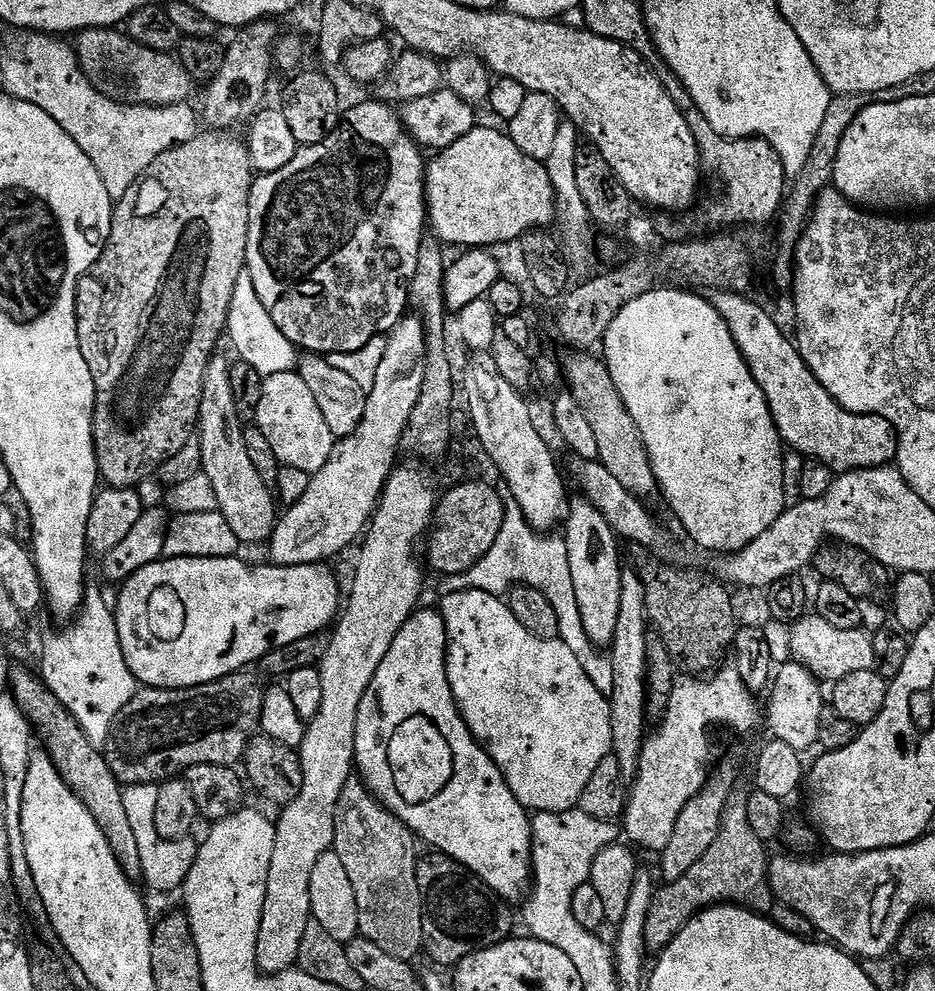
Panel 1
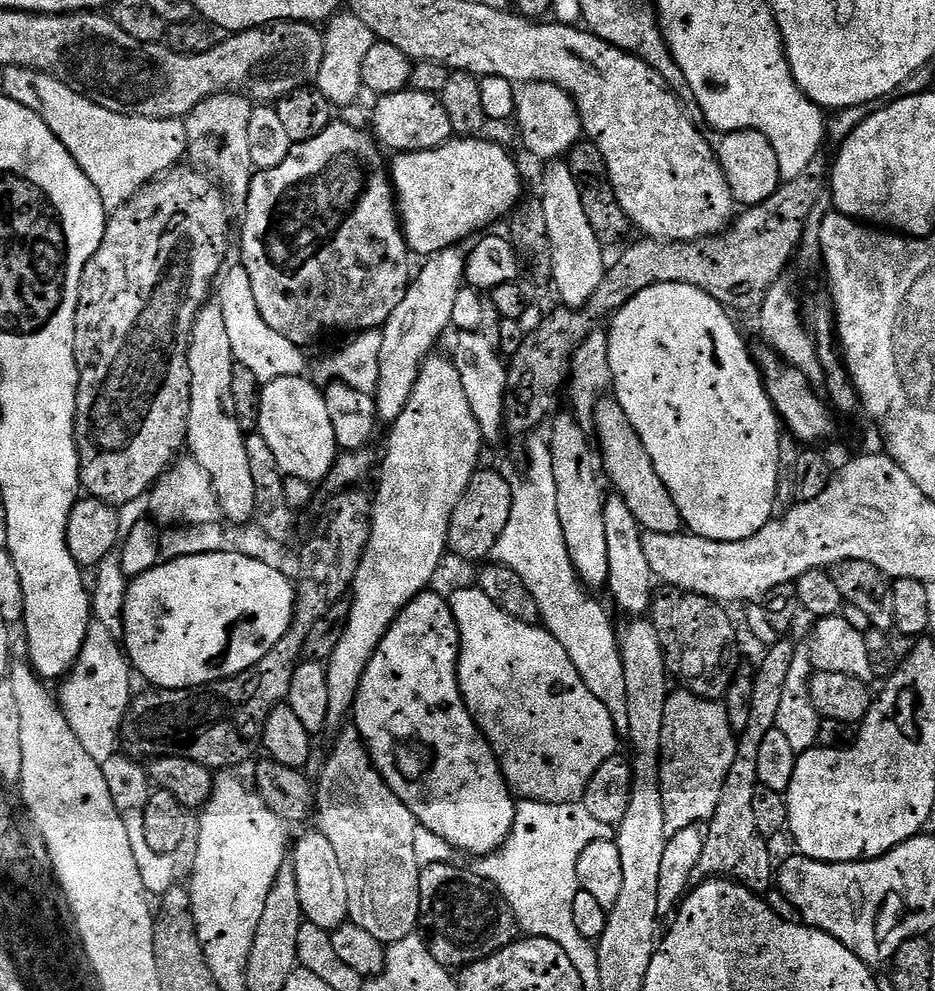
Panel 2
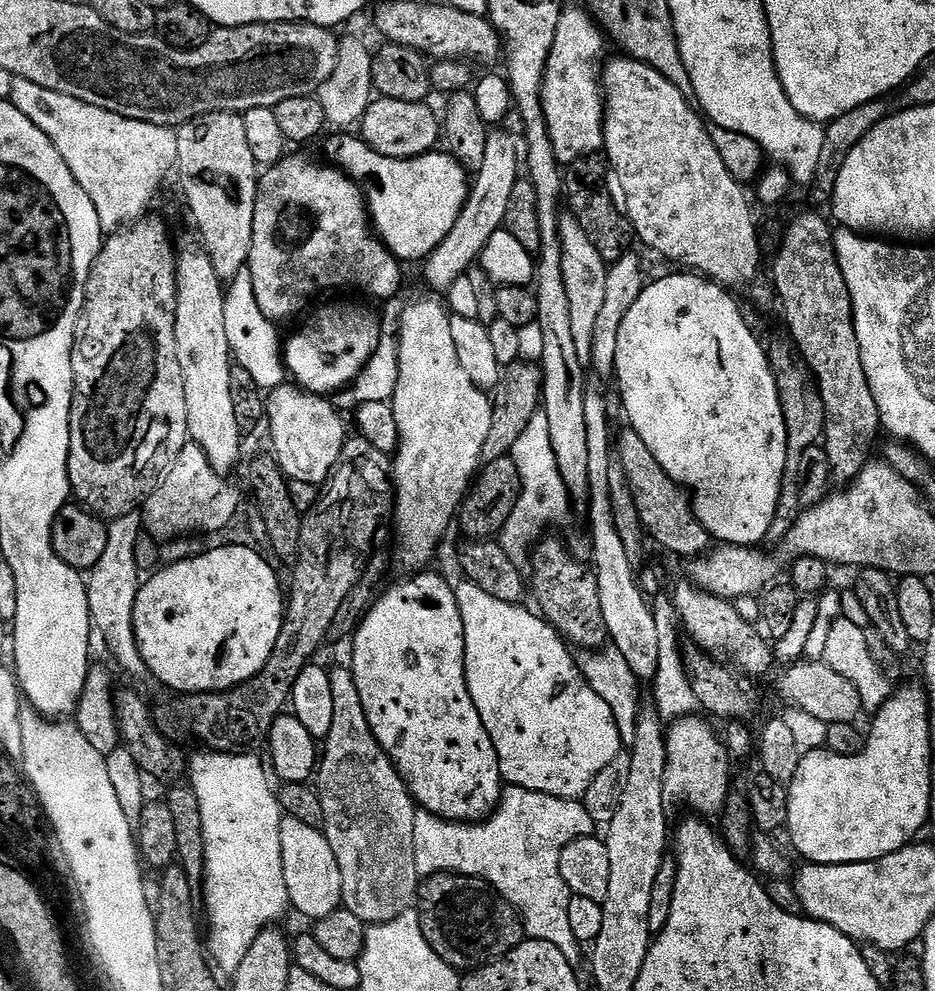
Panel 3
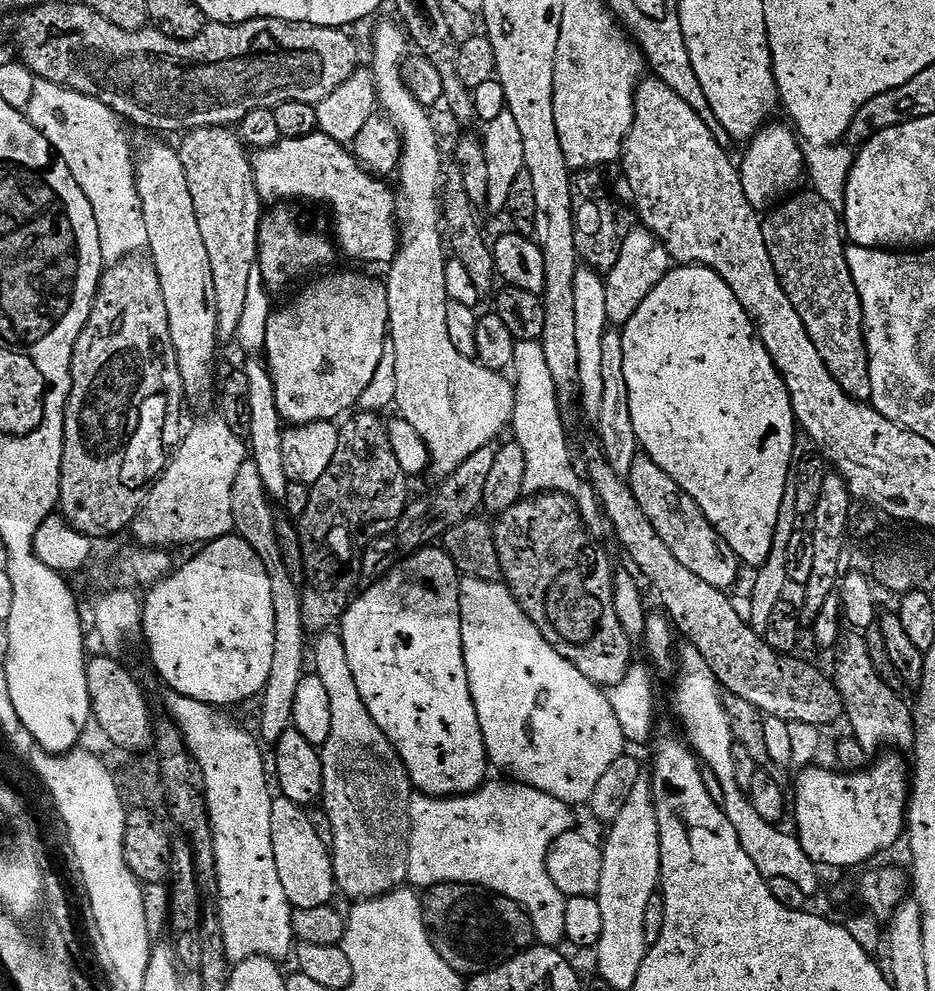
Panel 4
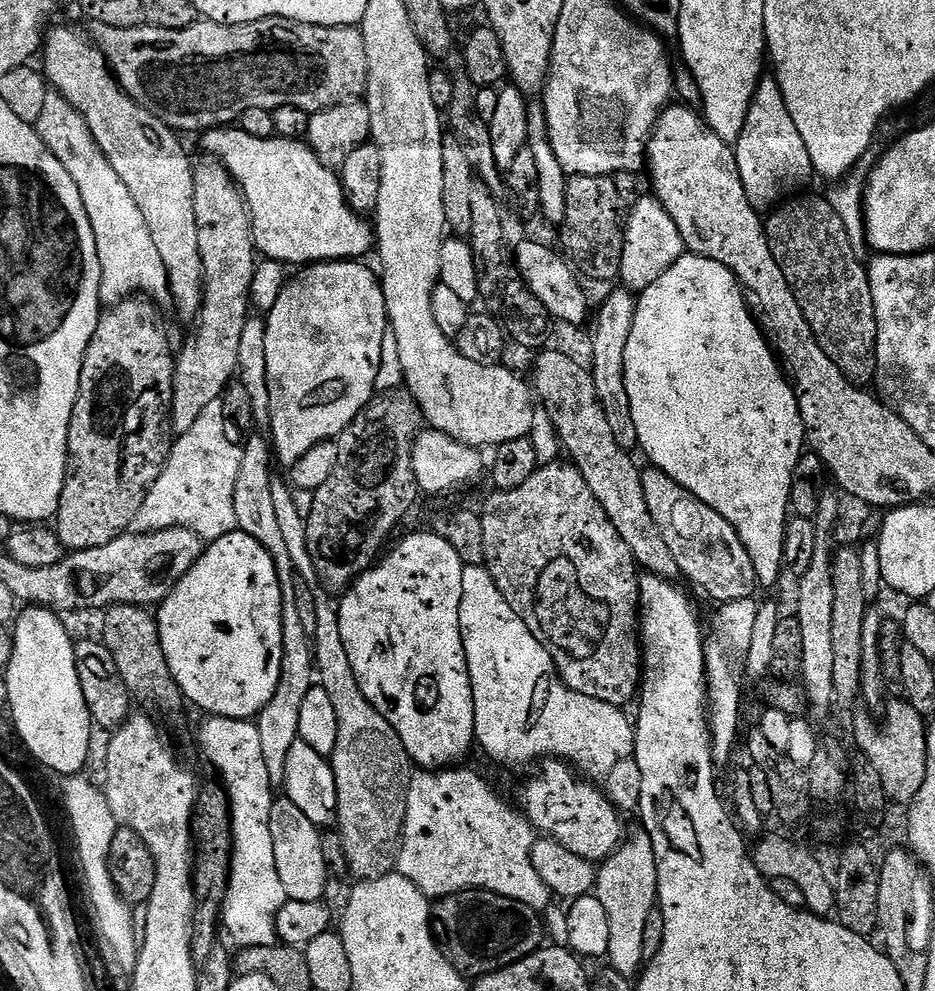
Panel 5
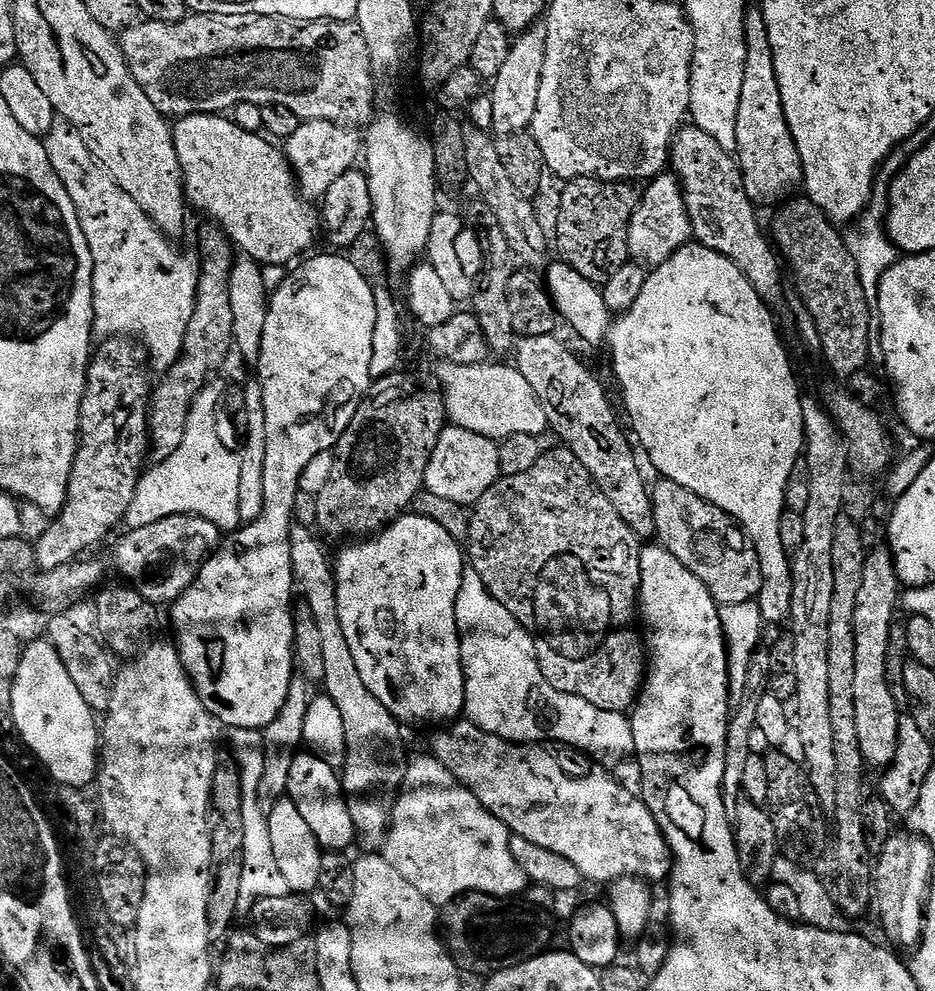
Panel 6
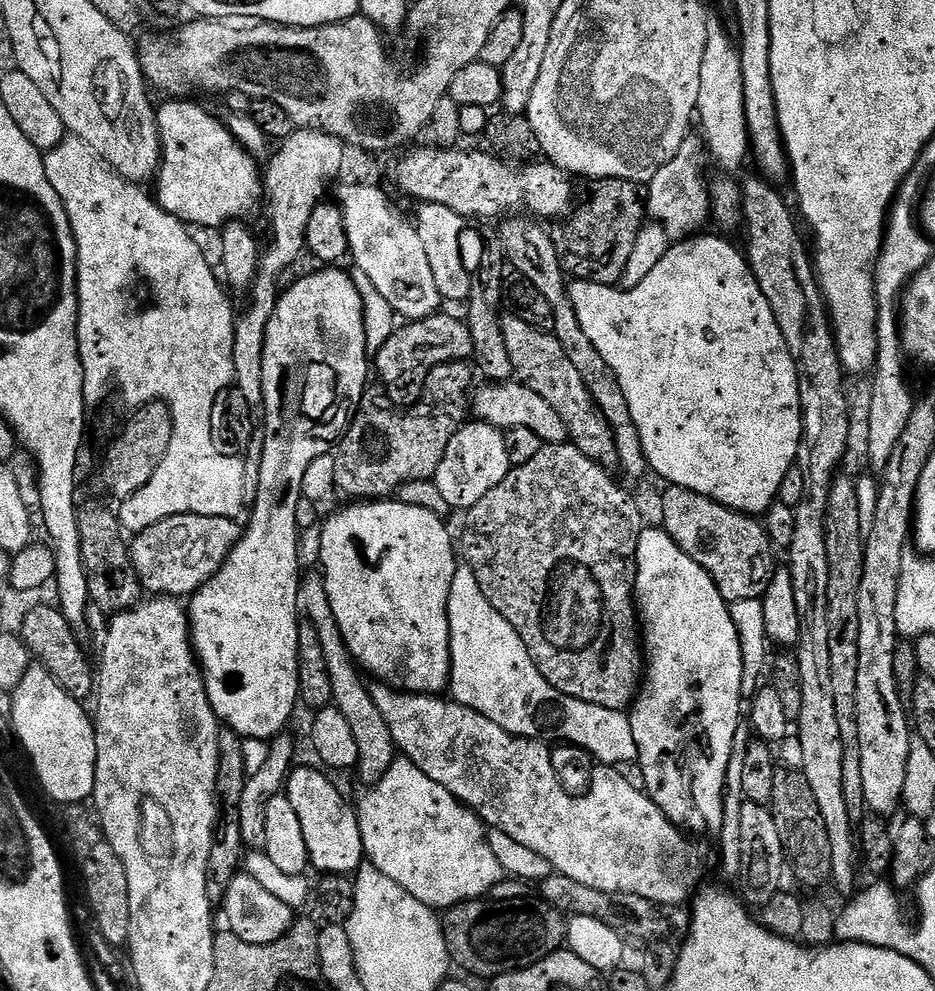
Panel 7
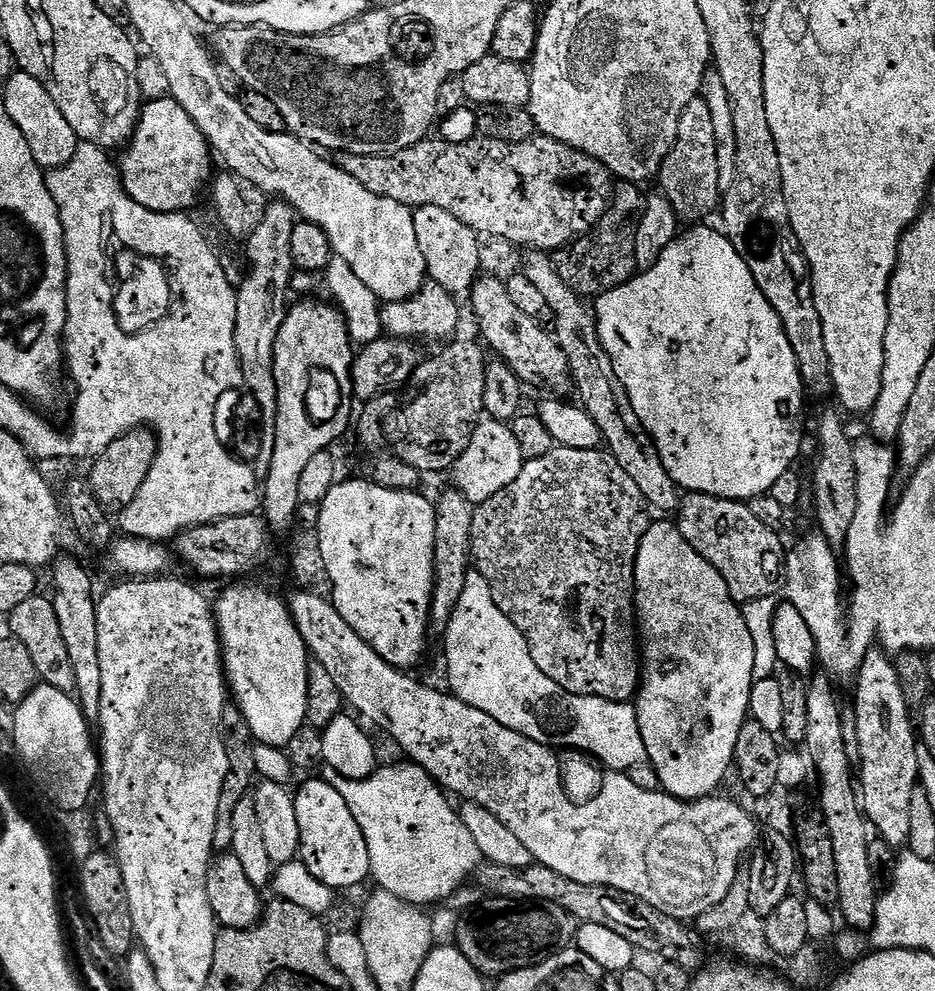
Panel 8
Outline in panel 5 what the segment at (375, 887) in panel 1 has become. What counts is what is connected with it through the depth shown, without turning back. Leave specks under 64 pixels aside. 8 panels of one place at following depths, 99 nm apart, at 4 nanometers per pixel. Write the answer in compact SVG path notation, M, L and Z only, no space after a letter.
M320 590L316 592L317 598L317 614L318 628L314 635L314 651L316 654L316 676L318 677L319 687L326 690L326 694L330 694L330 702L334 706L334 711L338 713L338 743L334 746L334 754L330 757L332 769L334 770L334 782L338 790L338 806L336 807L336 823L335 827L342 838L345 847L346 862L348 863L348 871L352 876L356 875L357 881L378 879L380 876L387 876L396 867L396 860L400 857L400 849L404 842L404 823L406 822L406 806L408 805L408 787L414 775L414 765L410 754L406 754L406 746L402 746L402 738L394 730L394 726L390 726L390 722L386 722L386 718L382 718L382 714L378 714L378 710L374 710L374 706L370 706L370 702L366 698L366 694L362 694L362 686L358 686L358 678L354 678L354 669L350 666L350 658L346 655L346 645L342 642L342 630L340 629L340 610L338 600L331 591Z

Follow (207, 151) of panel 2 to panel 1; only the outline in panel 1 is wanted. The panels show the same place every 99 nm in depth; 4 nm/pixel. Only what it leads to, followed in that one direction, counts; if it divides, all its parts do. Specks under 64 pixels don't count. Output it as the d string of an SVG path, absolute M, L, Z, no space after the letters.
M269 18L256 20L239 29L232 45L224 48L224 61L213 80L207 81L204 92L202 120L212 130L236 130L239 124L247 125L252 117L265 107L268 96L268 79L274 73L274 49L278 39L277 21Z

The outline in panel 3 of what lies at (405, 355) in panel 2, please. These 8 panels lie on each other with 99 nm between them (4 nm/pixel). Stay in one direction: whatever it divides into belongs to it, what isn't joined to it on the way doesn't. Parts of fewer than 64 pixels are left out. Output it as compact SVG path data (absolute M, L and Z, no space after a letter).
M504 130L489 131L486 158L482 158L482 166L475 171L464 210L454 230L428 255L423 265L429 282L441 290L447 290L454 282L458 282L458 278L479 261L491 236L504 228L506 210L510 207L510 193L522 176L522 148L521 145L520 148L516 145L516 140L510 133L500 131Z

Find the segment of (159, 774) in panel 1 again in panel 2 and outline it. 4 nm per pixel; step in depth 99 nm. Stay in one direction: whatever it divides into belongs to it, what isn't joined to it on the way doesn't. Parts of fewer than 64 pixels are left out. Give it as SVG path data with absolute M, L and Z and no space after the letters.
M344 490L333 502L333 512L324 520L324 529L299 553L302 562L302 574L298 581L298 611L288 628L288 633L280 639L278 646L266 654L248 672L231 676L225 680L216 680L212 684L204 684L200 688L156 688L144 692L132 700L127 716L124 718L122 740L127 751L133 757L155 758L157 756L181 756L190 758L202 766L213 770L236 770L257 751L261 751L264 742L266 722L275 708L281 707L290 694L290 684L294 682L294 670L304 656L306 638L310 630L314 630L319 620L327 616L328 611L341 603L349 595L352 583L356 581L358 566L362 562L362 554L370 542L372 533L373 497L360 490Z

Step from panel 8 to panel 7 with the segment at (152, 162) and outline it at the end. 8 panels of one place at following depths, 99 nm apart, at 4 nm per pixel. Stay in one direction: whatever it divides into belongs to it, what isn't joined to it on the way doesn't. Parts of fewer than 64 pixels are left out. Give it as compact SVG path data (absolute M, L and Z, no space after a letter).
M172 98L167 101L169 104L156 108L156 121L160 131L160 171L154 177L154 199L162 210L176 216L188 226L197 224L200 228L220 230L234 221L247 221L247 216L254 215L259 208L261 211L266 196L262 168L256 165L259 164L257 157L244 151L223 119L215 120L206 109L199 108L190 101L188 98Z

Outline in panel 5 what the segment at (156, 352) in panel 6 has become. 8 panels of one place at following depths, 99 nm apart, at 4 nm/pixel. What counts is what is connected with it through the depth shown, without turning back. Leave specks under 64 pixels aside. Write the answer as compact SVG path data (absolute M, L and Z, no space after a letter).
M49 94L42 118L38 118L34 127L54 158L70 170L70 178L74 178L74 186L78 186L78 194L82 194L82 206L86 206L94 230L94 242L98 246L98 262L102 270L101 305L119 304L137 294L151 298L157 305L167 305L170 293L166 266L162 266L154 238L150 238L146 218L142 218L142 210L138 210L134 198L130 198L130 190L126 190L122 178L114 174L114 166L106 162L106 154L102 154L98 142L94 142L94 134L90 134L90 126L86 126L82 114L78 114L64 96Z

